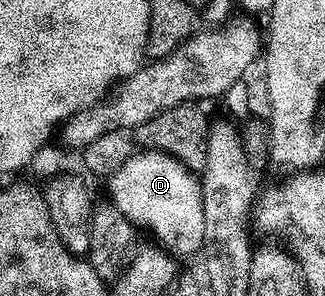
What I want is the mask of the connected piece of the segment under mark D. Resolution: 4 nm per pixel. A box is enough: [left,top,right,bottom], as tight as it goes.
[110,152,205,255]

